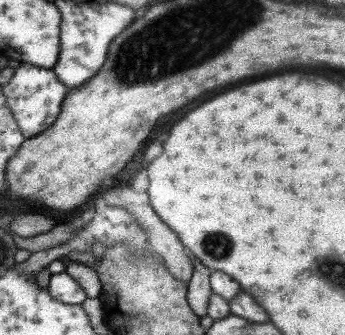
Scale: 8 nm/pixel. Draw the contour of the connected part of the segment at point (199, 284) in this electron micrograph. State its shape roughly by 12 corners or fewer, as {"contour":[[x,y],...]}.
{"contour":[[190,254],[194,263],[188,283],[189,306],[200,317],[207,316],[213,292],[212,270]]}

